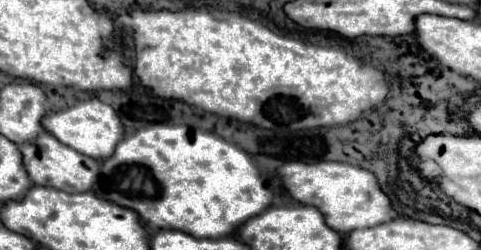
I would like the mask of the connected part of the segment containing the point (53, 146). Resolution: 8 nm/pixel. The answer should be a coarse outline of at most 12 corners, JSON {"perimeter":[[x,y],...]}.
{"perimeter":[[42,131],[22,143],[34,185],[90,191],[100,161]]}

